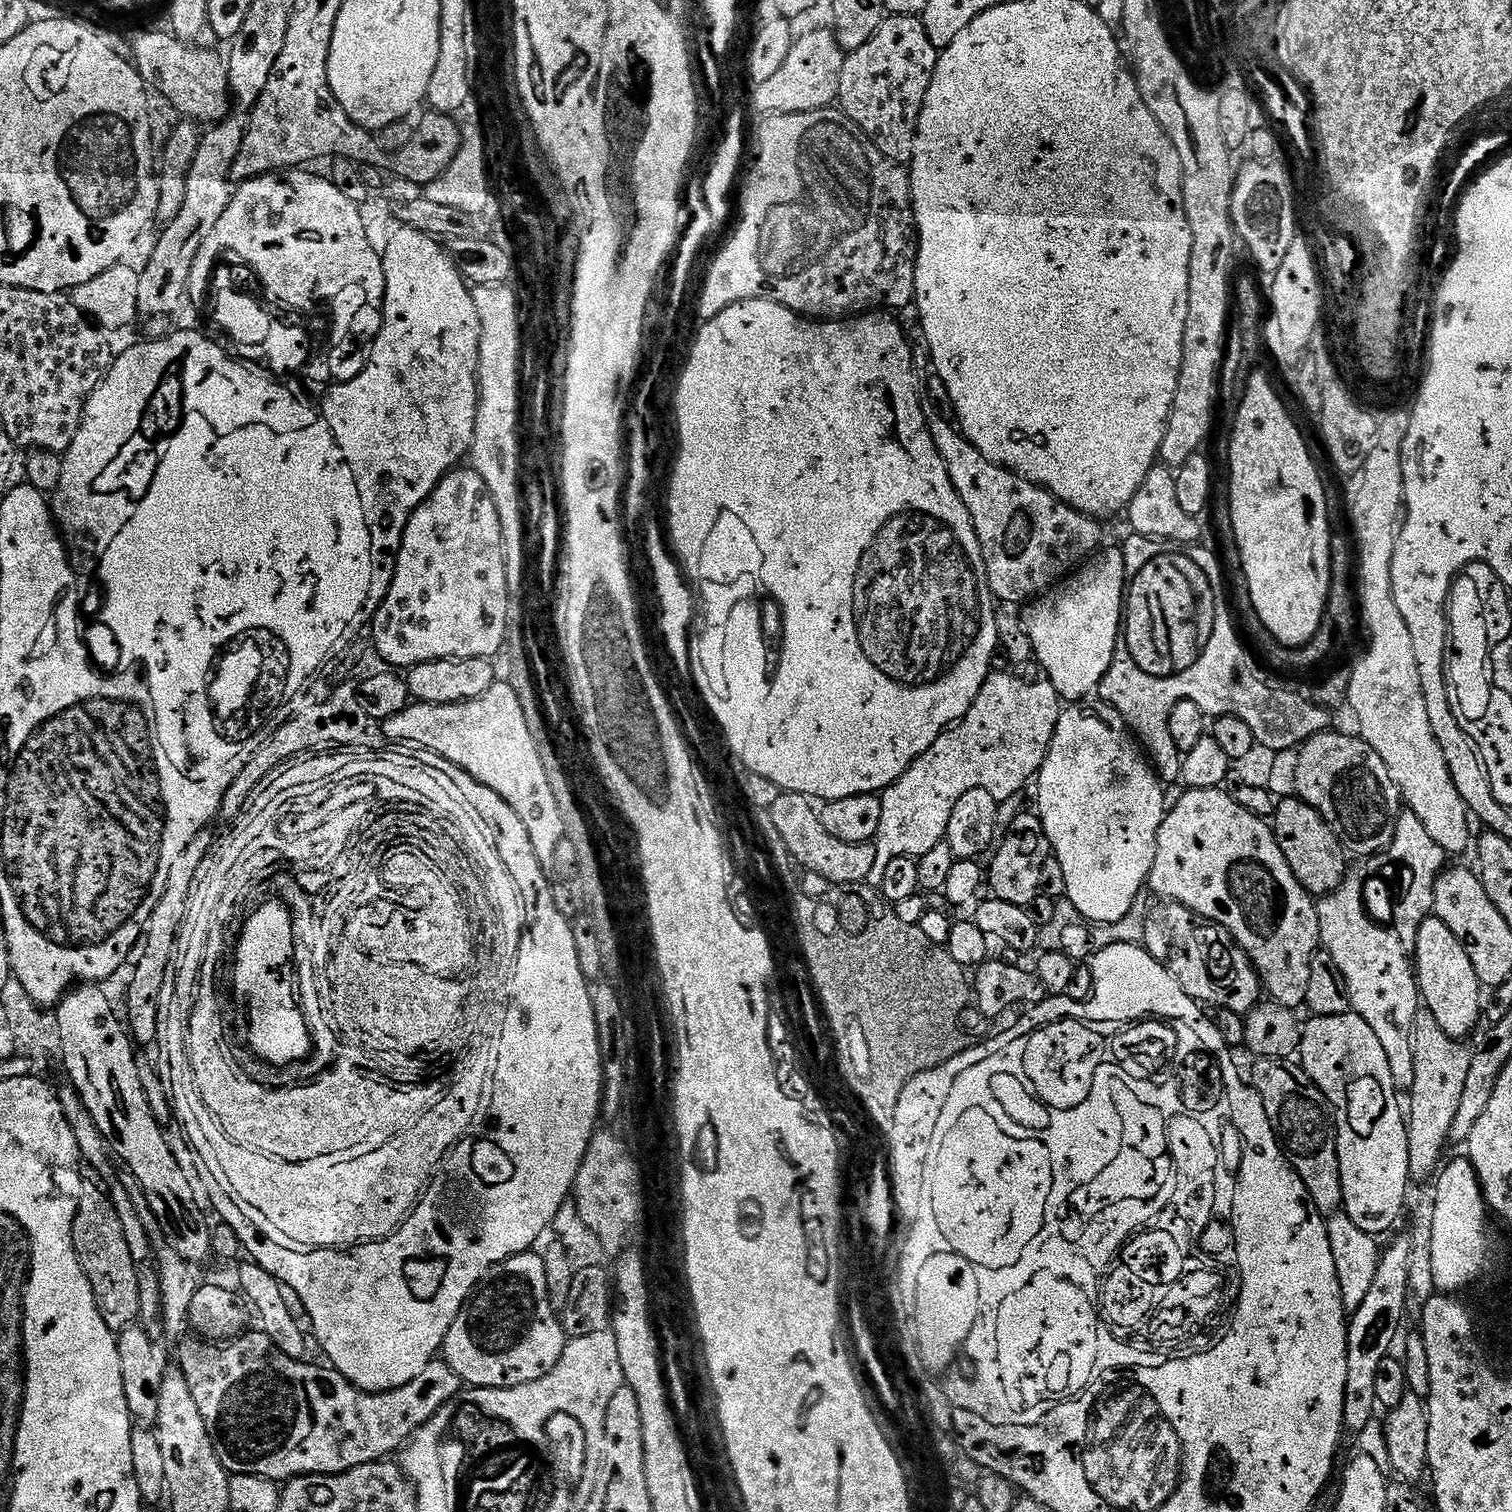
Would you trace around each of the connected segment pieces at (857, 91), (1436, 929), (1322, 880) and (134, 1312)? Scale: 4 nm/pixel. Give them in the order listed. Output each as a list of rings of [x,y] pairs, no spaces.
[[[895,14],[889,15],[880,23],[877,32],[862,46],[858,46],[858,50],[847,53],[843,57],[838,73],[838,105],[840,104],[841,108],[839,111],[841,113],[844,111],[849,116],[847,119],[867,137],[870,144],[870,139],[872,139],[871,147],[873,149],[876,147],[884,155],[881,157],[892,162],[900,162],[896,160],[911,161],[916,123],[924,108],[924,99],[936,69],[937,59],[938,50],[926,34],[923,19],[920,16],[898,16]]]
[[[1428,918],[1424,921],[1423,927],[1418,930],[1417,944],[1414,951],[1414,971],[1420,986],[1423,1007],[1430,1010],[1438,1020],[1438,1024],[1456,1041],[1463,1041],[1476,1028],[1480,1016],[1482,1020],[1482,1008],[1480,1012],[1480,976],[1476,973],[1476,968],[1472,965],[1473,957],[1464,942],[1454,938],[1450,926],[1446,922],[1435,918]]]
[[[1299,798],[1281,799],[1275,805],[1274,831],[1290,870],[1313,897],[1323,898],[1344,883],[1346,853],[1330,826],[1309,804]]]
[[[88,1180],[80,1185],[79,1205],[72,1223],[72,1241],[108,1328],[118,1332],[133,1327],[140,1316],[138,1270],[107,1191]]]

